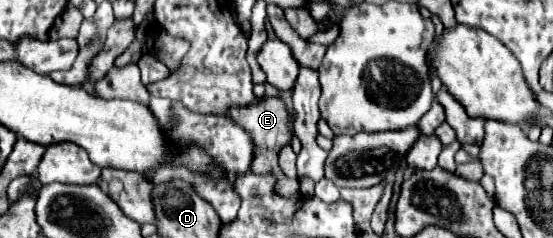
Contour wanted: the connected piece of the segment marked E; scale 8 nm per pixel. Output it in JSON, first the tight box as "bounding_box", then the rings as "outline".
{"bounding_box":[226,97,299,197],"outline":[[[262,97],[262,99],[256,99],[254,103],[250,103],[250,105],[238,105],[238,107],[232,105],[226,115],[234,123],[238,123],[252,139],[254,157],[252,157],[252,163],[250,163],[250,171],[252,173],[272,173],[277,179],[276,187],[274,187],[276,193],[282,195],[282,197],[284,195],[286,197],[292,197],[292,195],[296,197],[299,193],[298,180],[287,178],[278,165],[280,147],[290,143],[290,129],[288,129],[290,113],[288,113],[286,105],[284,105],[284,101],[280,97]]]}

